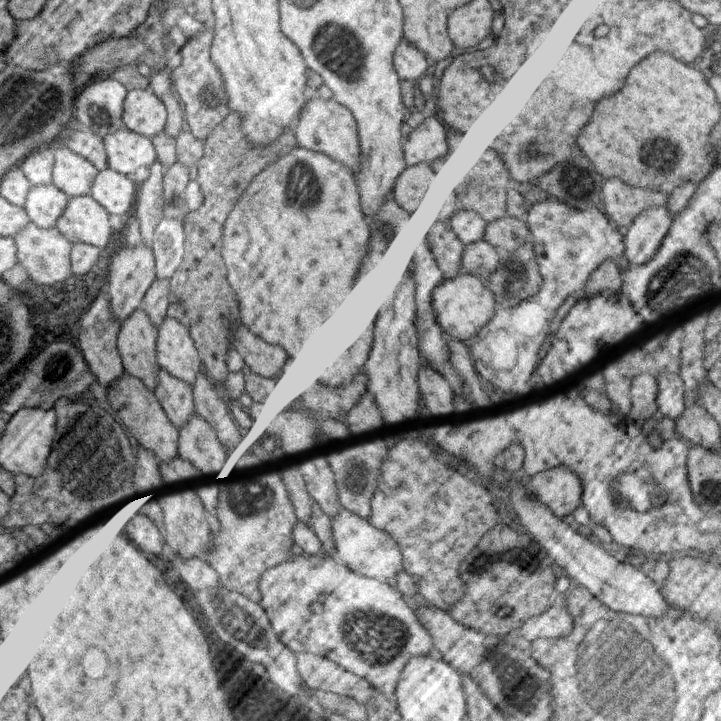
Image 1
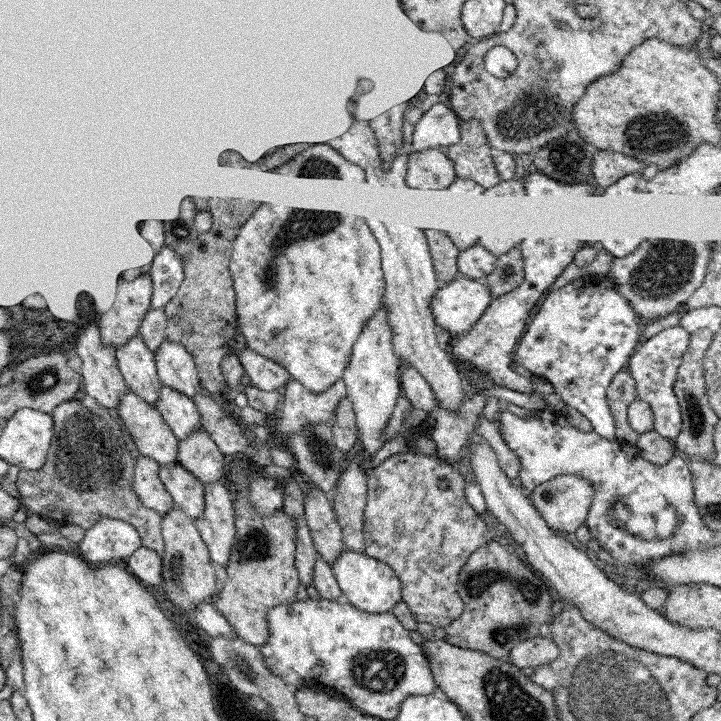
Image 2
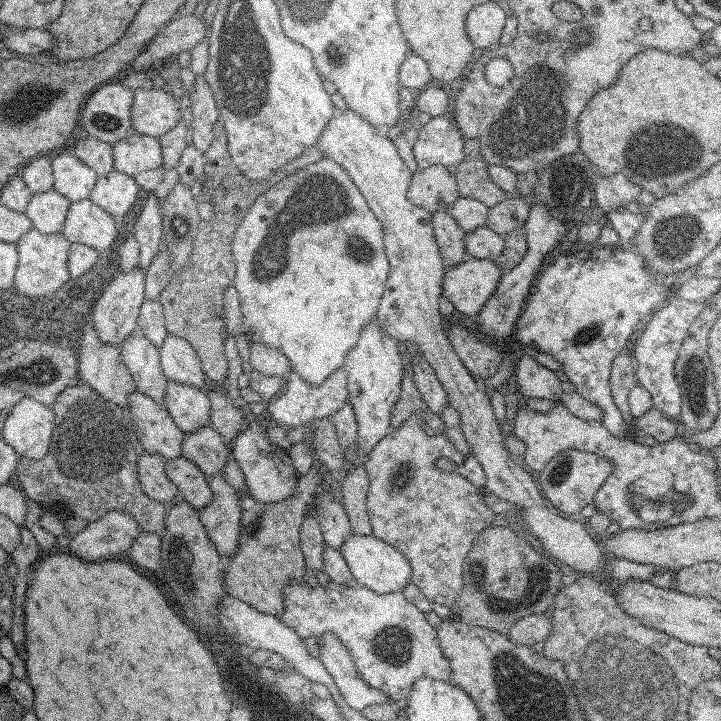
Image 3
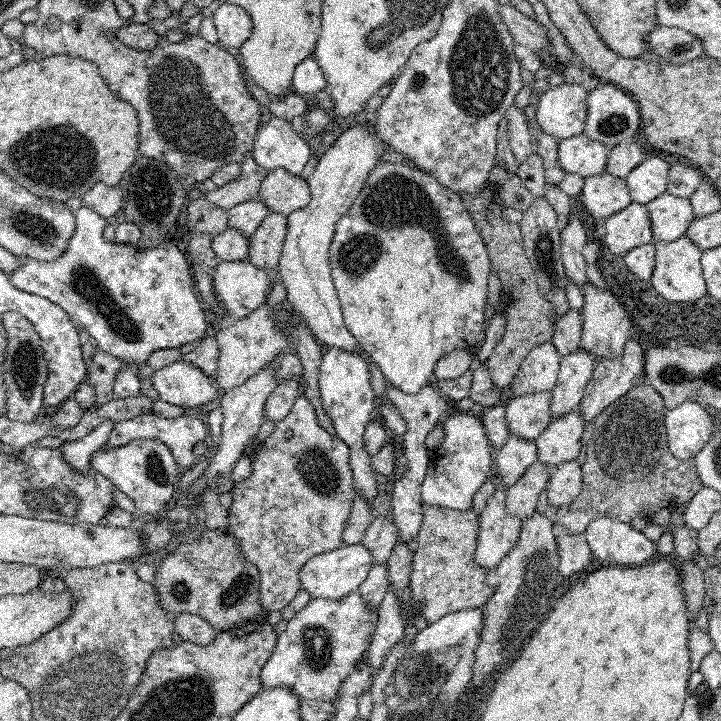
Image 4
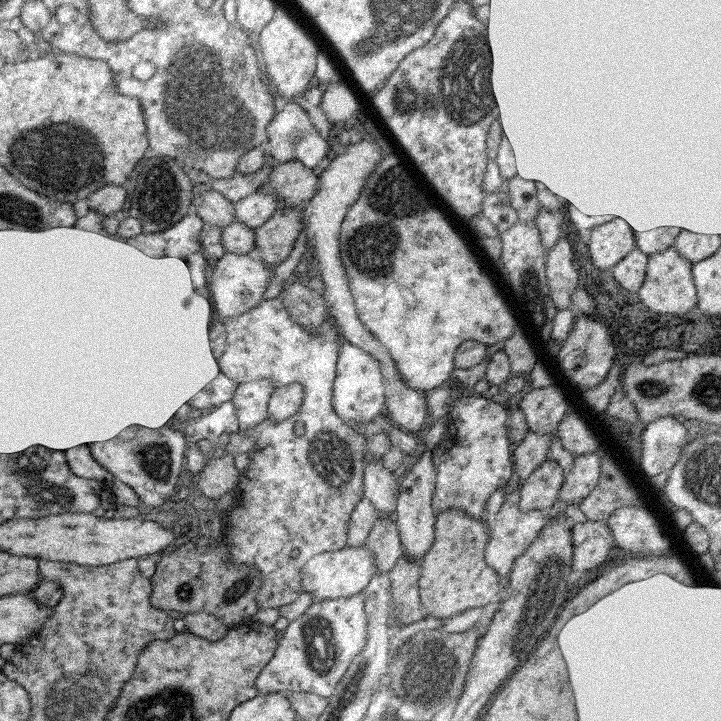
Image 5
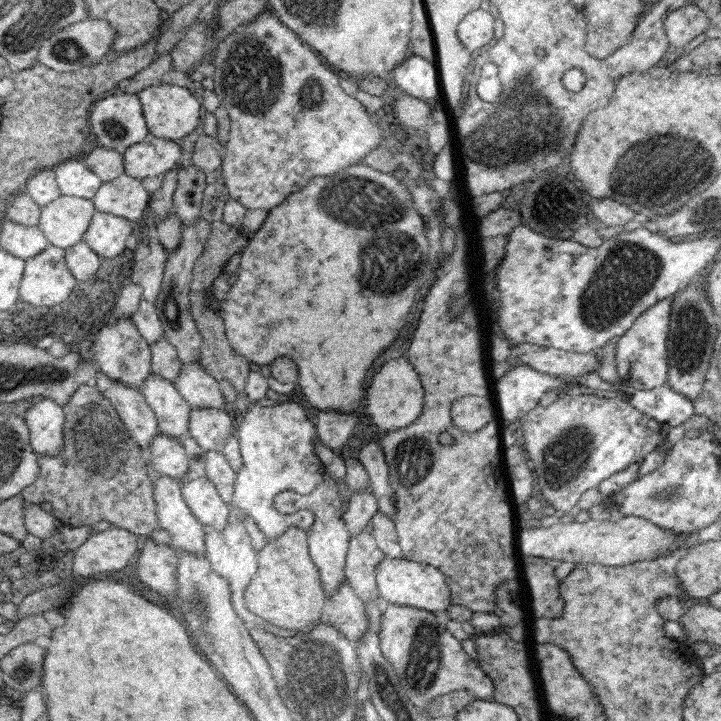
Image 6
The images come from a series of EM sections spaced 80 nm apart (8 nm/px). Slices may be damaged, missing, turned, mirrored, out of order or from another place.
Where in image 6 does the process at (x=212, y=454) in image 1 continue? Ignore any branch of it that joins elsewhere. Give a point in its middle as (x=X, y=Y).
(x=218, y=470)

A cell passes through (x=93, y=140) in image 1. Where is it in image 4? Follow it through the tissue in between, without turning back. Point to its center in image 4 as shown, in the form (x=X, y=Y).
(x=621, y=161)

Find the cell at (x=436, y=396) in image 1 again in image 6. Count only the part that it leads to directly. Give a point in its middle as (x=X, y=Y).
(x=471, y=414)

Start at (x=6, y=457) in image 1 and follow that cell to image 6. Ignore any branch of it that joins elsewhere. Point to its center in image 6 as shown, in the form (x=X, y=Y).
(x=45, y=420)

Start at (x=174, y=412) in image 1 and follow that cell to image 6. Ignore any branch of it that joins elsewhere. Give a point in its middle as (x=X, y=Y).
(x=208, y=427)

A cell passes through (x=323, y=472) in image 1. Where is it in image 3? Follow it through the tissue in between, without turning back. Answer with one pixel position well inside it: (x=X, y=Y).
(x=335, y=529)

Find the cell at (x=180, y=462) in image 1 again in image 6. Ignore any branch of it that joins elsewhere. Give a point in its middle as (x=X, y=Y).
(x=200, y=495)

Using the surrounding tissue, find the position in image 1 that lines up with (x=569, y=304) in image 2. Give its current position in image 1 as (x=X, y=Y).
(x=592, y=314)

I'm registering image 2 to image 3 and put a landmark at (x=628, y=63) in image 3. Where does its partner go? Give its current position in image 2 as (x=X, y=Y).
(x=628, y=56)

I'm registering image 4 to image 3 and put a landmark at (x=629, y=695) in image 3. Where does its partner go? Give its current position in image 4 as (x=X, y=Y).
(x=91, y=695)

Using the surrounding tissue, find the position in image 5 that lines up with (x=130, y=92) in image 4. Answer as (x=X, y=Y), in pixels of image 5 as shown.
(x=143, y=82)

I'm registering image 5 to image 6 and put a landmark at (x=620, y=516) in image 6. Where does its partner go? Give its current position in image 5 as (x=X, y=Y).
(x=92, y=511)

